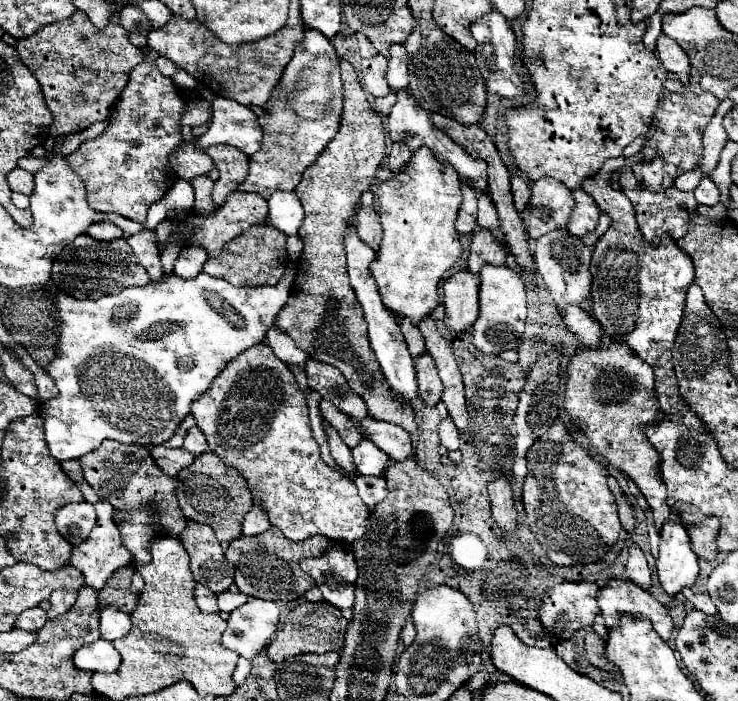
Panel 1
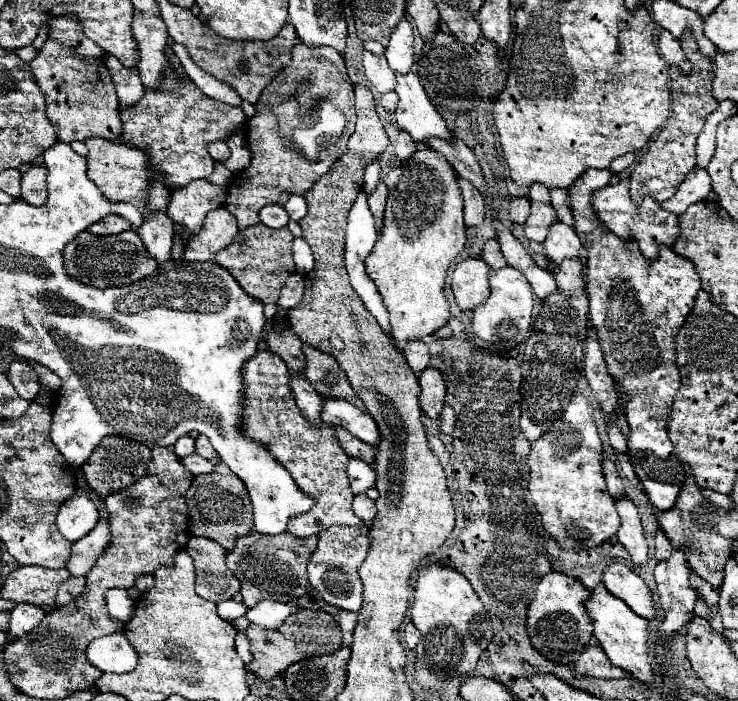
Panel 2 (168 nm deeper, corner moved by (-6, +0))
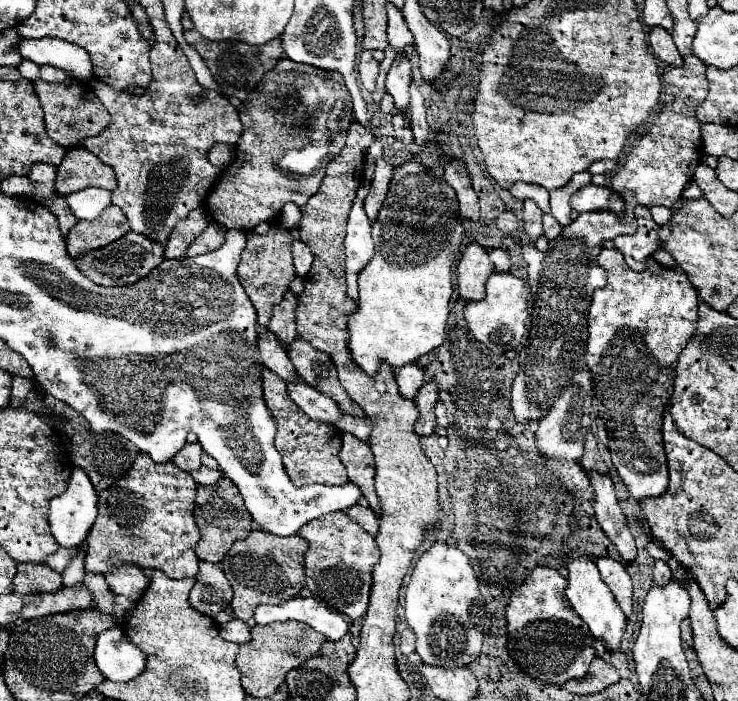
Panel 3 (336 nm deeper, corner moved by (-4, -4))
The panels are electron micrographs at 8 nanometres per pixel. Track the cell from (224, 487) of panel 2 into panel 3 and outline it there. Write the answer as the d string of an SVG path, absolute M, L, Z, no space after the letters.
M221 477L217 485L197 487L193 515L201 531L201 539L197 543L197 557L203 561L219 563L237 539L245 539L245 535L251 533L251 515L243 505L241 493L235 489L233 481L227 481L227 477Z

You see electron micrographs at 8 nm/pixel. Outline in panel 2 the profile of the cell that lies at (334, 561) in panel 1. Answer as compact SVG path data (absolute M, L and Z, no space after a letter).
M333 525L319 533L319 543L313 555L309 557L309 583L319 591L319 595L341 609L347 611L359 611L361 597L363 597L363 585L359 579L359 565L365 561L367 551L371 547L369 541L369 527L341 527Z

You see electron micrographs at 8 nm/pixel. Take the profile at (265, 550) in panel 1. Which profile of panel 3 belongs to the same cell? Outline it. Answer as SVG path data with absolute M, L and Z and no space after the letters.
M251 531L247 539L235 541L219 567L225 571L235 595L231 601L233 615L241 621L253 617L257 605L281 605L299 595L305 587L303 559L309 545L301 535L277 537L267 531Z

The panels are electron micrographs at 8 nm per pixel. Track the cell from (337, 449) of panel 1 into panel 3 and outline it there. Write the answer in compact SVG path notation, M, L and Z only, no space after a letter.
M271 331L261 333L257 339L257 345L259 345L259 353L261 353L261 363L265 367L269 367L277 377L281 377L285 383L293 383L299 379L295 373L295 367L289 361L287 351L279 345L277 337Z

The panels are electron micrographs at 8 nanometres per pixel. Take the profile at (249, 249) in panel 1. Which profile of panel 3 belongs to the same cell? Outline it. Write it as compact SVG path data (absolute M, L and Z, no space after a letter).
M271 227L267 235L257 235L255 231L247 233L247 245L241 253L241 261L237 267L239 281L249 295L251 303L257 309L257 323L261 327L267 327L271 319L271 311L275 305L279 305L289 291L289 283L295 279L295 267L291 259L291 243L293 237L285 227Z

